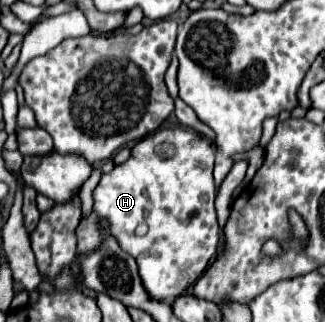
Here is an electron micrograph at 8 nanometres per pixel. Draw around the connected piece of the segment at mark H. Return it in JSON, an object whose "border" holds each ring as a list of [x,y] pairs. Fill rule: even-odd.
{"border":[[[175,128],[175,130],[157,130],[155,134],[147,136],[145,140],[141,140],[139,144],[133,146],[133,152],[131,152],[131,158],[123,164],[117,164],[109,174],[103,174],[97,188],[93,190],[93,212],[83,218],[75,230],[75,236],[77,236],[77,256],[89,256],[93,254],[93,250],[103,242],[105,234],[99,232],[99,220],[105,218],[109,222],[109,228],[107,228],[107,234],[113,236],[117,240],[117,244],[127,252],[131,254],[135,260],[137,260],[137,266],[139,266],[139,276],[141,276],[141,282],[149,294],[149,298],[153,300],[159,300],[159,302],[173,302],[173,298],[177,298],[179,294],[183,294],[207,268],[209,260],[215,256],[217,252],[217,244],[219,244],[219,222],[217,222],[217,214],[215,214],[215,180],[213,180],[213,148],[211,148],[211,140],[197,134],[197,132],[191,132],[191,130],[181,130],[181,128]]]}

